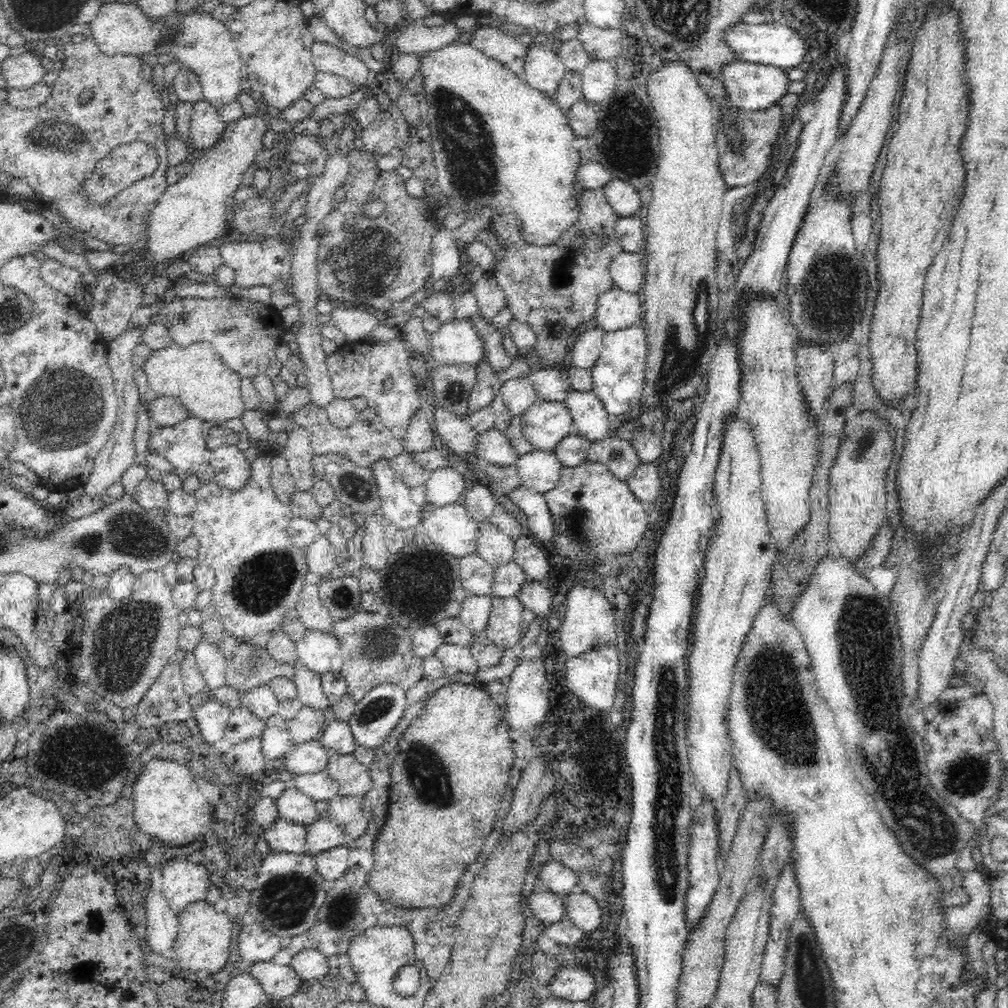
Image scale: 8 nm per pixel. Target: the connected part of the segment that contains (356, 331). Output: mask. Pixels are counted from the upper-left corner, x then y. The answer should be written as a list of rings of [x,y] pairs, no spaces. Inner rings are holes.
[[[334,308],[329,316],[332,325],[341,330],[350,343],[362,342],[362,339],[379,324],[379,318],[374,312],[364,312],[364,310]]]

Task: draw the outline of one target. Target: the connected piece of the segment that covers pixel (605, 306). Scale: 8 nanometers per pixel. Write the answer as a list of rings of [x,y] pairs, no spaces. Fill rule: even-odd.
[[[614,287],[600,296],[595,323],[604,332],[614,332],[639,323],[642,307],[637,293]]]

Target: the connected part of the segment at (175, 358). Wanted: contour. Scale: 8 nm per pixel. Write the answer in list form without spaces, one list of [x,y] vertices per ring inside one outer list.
[[[172,342],[153,351],[143,369],[148,376],[149,393],[154,397],[178,397],[184,408],[201,421],[224,424],[232,418],[241,418],[247,411],[241,394],[242,378],[226,366],[213,343],[197,342],[184,348]]]

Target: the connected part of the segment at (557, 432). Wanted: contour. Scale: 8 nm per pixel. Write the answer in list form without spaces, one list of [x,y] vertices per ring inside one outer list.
[[[536,400],[521,414],[521,425],[534,450],[550,452],[572,432],[572,417],[564,401]]]

